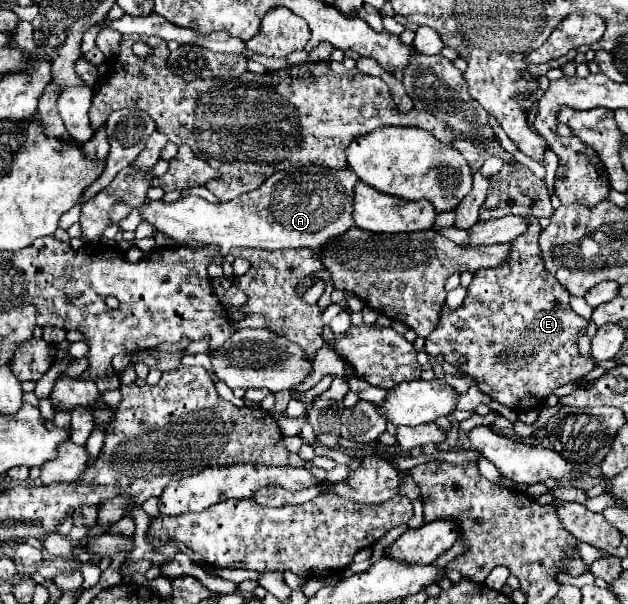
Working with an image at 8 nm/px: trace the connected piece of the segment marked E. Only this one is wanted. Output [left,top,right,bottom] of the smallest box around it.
[425,217,595,409]

